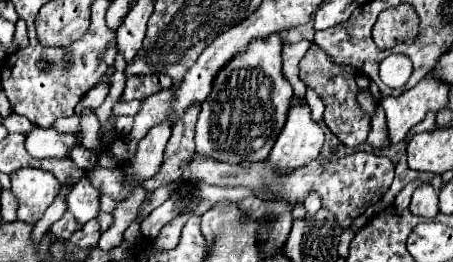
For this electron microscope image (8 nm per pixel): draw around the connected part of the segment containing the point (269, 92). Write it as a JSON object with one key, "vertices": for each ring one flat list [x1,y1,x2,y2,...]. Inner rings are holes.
{"vertices":[[268,35,268,37,264,37,264,39,252,39,252,41,248,43,248,47,246,47,244,53,232,57,232,59,216,73,216,77,214,77,214,81,212,81,212,91,210,91,208,99,202,103,202,111,200,111,198,123,196,123,196,151,198,151,198,153,210,155,210,157,214,157,214,159,218,159,218,161,228,161,228,163,244,163,244,161,250,161,250,163,252,163,252,161,266,159,266,157,270,155,270,149,272,149,272,145,274,145,274,141,276,141,276,137,278,137,278,133,280,133,280,125,284,125,284,113,288,111,288,97,292,97,292,85,286,81,286,77,284,77,284,73,282,73,282,45,284,45,284,41,282,41,278,35]]}

